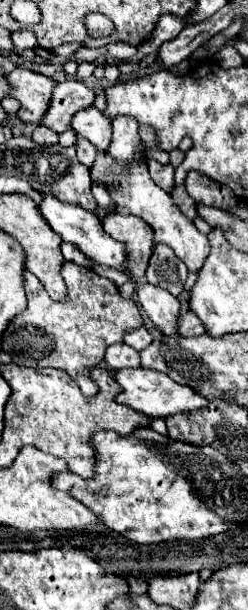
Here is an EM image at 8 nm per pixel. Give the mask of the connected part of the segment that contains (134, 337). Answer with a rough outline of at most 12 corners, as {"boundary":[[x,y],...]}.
{"boundary":[[144,325],[124,335],[124,343],[136,351],[150,345],[152,335]]}

